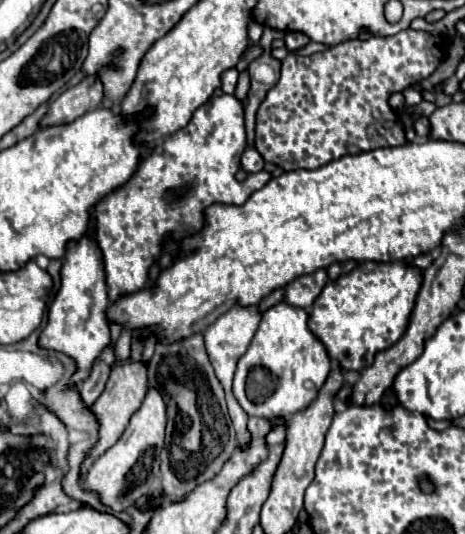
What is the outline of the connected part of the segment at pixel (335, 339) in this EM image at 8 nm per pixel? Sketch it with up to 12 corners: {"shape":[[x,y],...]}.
{"shape":[[365,262],[323,288],[309,328],[343,372],[403,336],[419,268]]}

